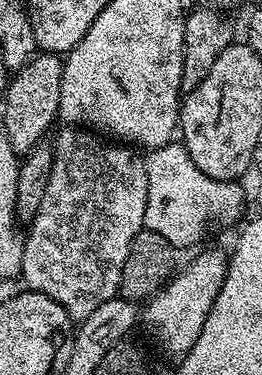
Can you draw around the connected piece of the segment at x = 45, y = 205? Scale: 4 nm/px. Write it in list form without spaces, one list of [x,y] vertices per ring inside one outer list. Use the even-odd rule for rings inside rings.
[[[62,126],[57,129],[58,137],[53,137],[54,161],[52,162],[52,174],[48,178],[48,190],[44,190],[44,199],[40,201],[40,206],[36,210],[36,218],[30,221],[28,231],[25,233],[22,245],[22,271],[21,279],[26,279],[25,287],[31,292],[48,294],[70,315],[71,320],[81,322],[96,310],[96,306],[104,306],[104,302],[115,299],[118,296],[120,286],[120,274],[124,274],[124,261],[128,258],[128,249],[132,247],[132,238],[140,234],[146,227],[144,222],[144,210],[148,208],[148,170],[145,159],[133,147],[122,142],[107,142],[101,135],[87,130],[81,126]]]

